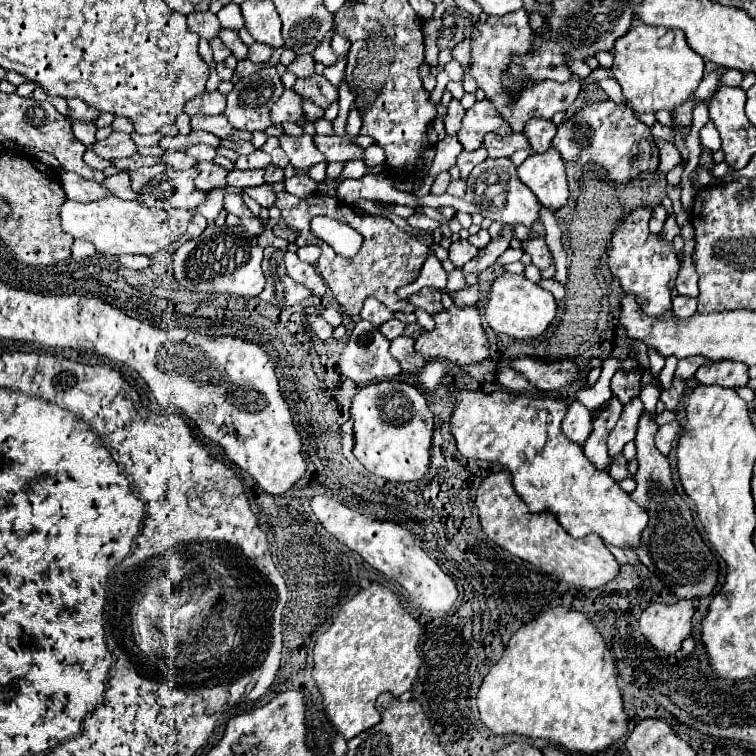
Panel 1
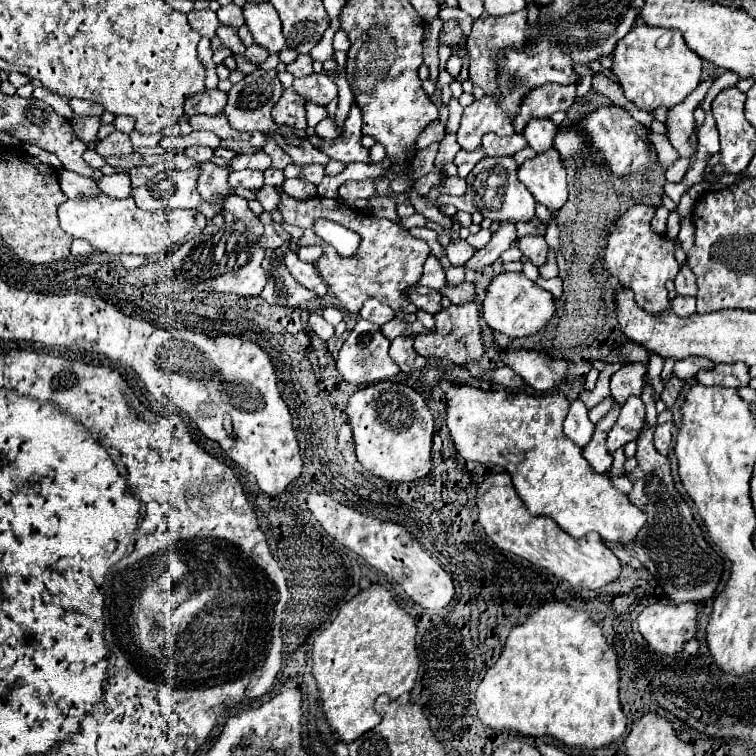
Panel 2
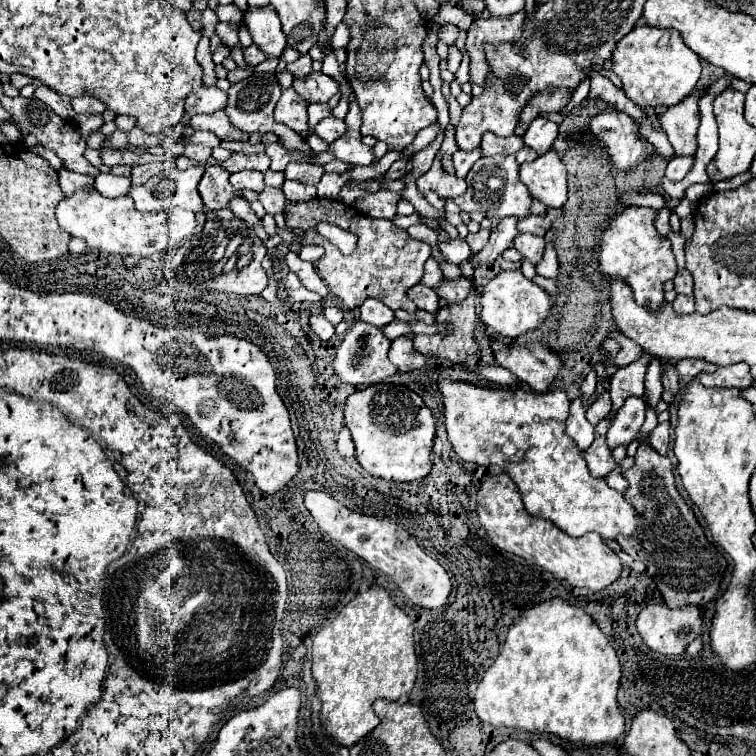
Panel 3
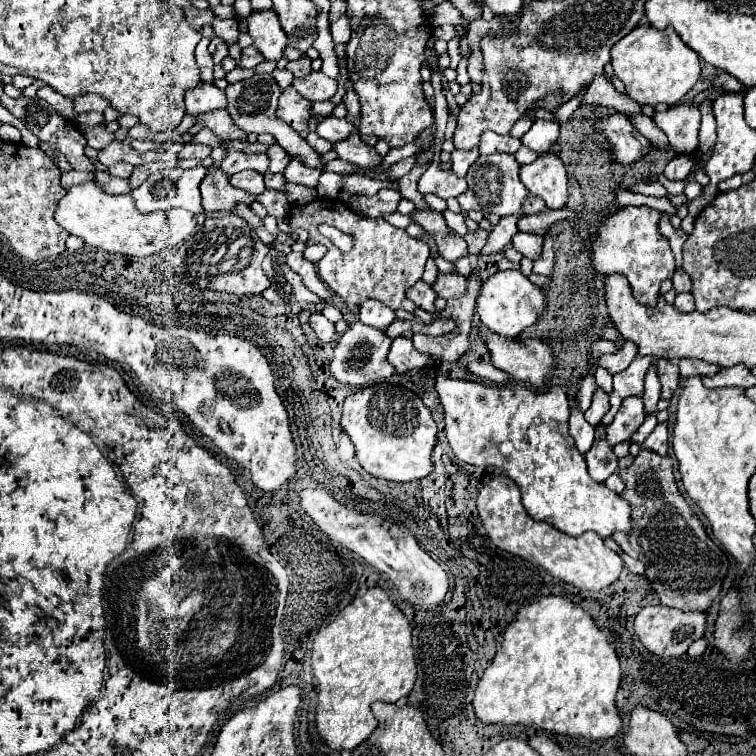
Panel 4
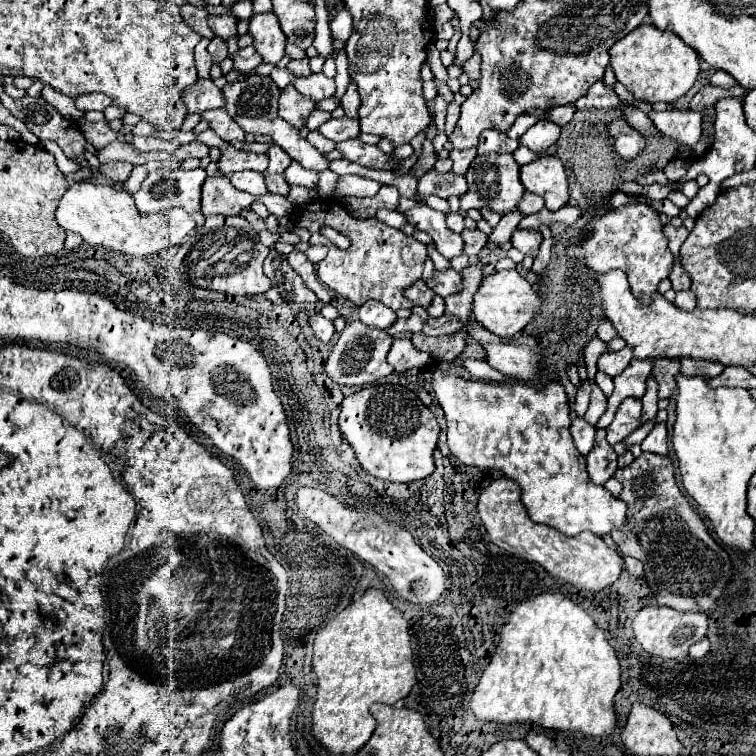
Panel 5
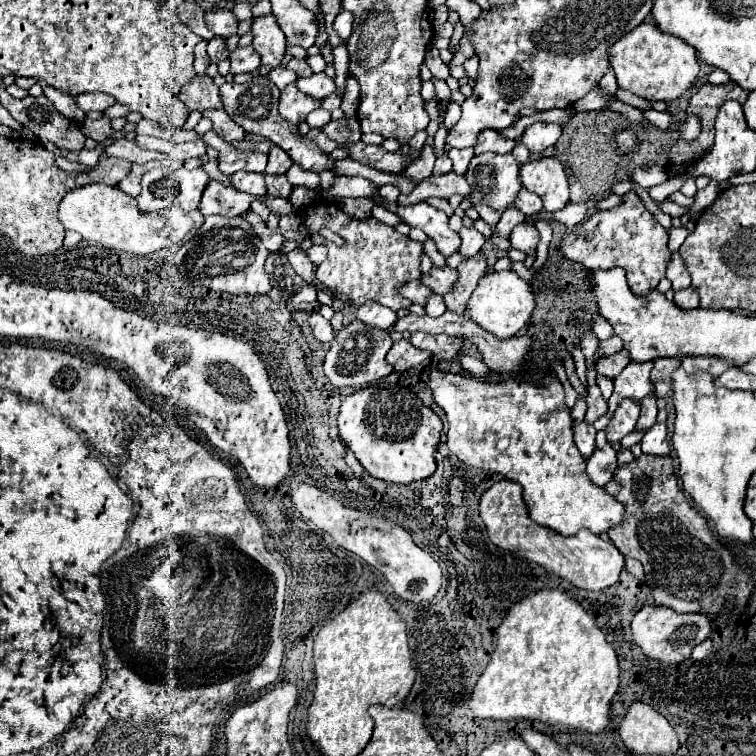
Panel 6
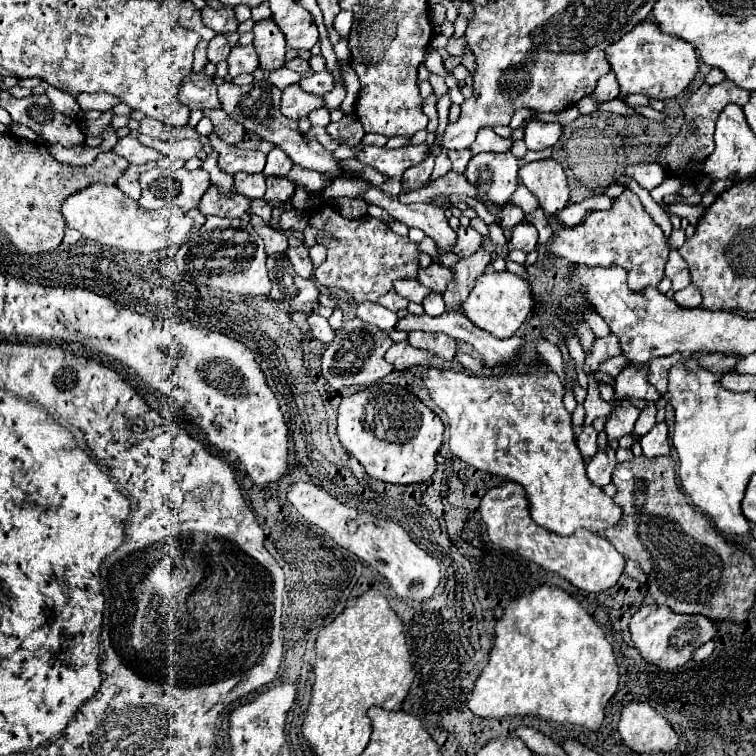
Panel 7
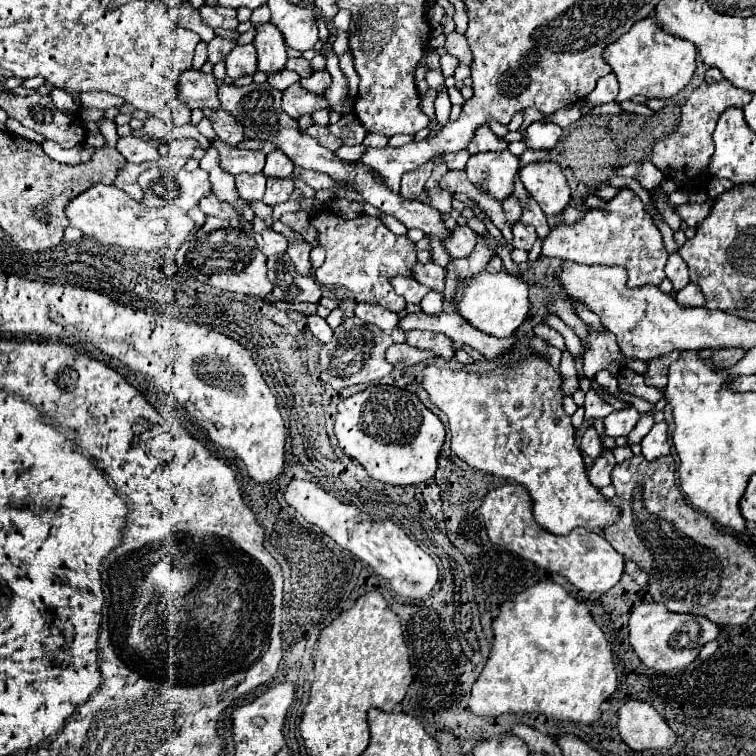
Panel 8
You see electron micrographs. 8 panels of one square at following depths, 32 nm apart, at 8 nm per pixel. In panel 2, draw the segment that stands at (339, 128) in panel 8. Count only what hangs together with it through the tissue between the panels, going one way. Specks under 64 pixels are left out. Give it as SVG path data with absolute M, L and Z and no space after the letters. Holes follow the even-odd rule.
M324 118L322 122L318 122L316 126L316 134L318 136L326 136L326 138L336 138L340 134L340 130L336 128L334 120L332 118Z

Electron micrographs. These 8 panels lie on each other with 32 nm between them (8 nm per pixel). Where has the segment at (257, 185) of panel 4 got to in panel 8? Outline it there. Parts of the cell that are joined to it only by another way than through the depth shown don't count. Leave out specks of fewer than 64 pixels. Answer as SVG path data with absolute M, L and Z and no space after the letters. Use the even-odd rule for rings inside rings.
M262 172L260 174L238 174L236 176L238 194L244 200L248 200L248 202L262 200L262 196L264 196L264 184L266 184L266 176Z

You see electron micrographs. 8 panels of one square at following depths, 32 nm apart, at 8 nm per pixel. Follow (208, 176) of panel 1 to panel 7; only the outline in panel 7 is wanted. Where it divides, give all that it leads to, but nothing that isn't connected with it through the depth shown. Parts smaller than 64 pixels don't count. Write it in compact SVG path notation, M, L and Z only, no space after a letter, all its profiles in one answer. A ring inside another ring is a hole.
M210 184L206 194L200 200L200 212L204 216L226 216L226 218L238 218L250 208L250 198L242 194L220 194L218 186Z

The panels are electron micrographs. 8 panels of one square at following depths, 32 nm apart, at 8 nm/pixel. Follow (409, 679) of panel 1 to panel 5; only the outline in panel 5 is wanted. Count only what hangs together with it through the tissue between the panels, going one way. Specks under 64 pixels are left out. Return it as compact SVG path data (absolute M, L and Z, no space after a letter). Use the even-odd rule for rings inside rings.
M378 588L366 590L360 598L352 600L334 620L324 626L314 640L314 656L312 670L318 678L318 696L312 710L312 730L316 740L326 746L334 754L352 754L368 738L376 728L376 720L370 714L370 704L384 702L396 704L400 698L406 698L416 682L416 666L412 662L410 648L410 626L404 620L402 612L392 606L386 594Z

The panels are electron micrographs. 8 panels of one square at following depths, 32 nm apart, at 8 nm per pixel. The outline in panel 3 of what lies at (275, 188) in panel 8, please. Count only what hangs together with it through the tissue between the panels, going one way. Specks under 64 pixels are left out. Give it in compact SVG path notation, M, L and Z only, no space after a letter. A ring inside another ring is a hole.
M266 170L264 172L264 182L272 188L282 188L284 184L284 172L274 172L274 170Z

